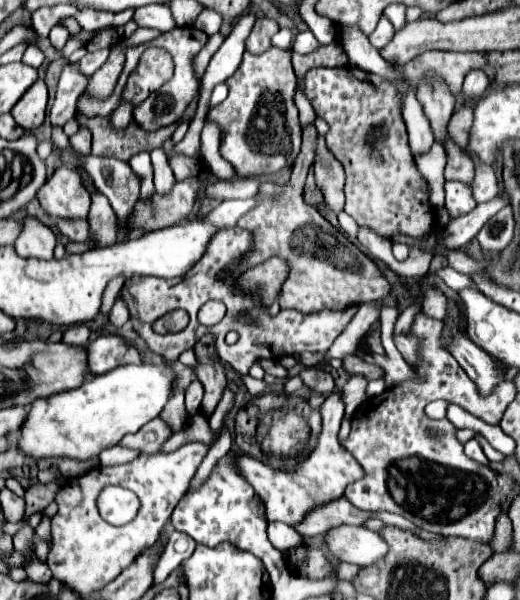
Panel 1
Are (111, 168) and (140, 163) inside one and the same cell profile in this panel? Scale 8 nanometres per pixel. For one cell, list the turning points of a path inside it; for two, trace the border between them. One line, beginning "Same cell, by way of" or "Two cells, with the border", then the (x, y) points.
Two cells, with the border (128, 161), (128, 164), (132, 167), (132, 170), (140, 179), (139, 197)

